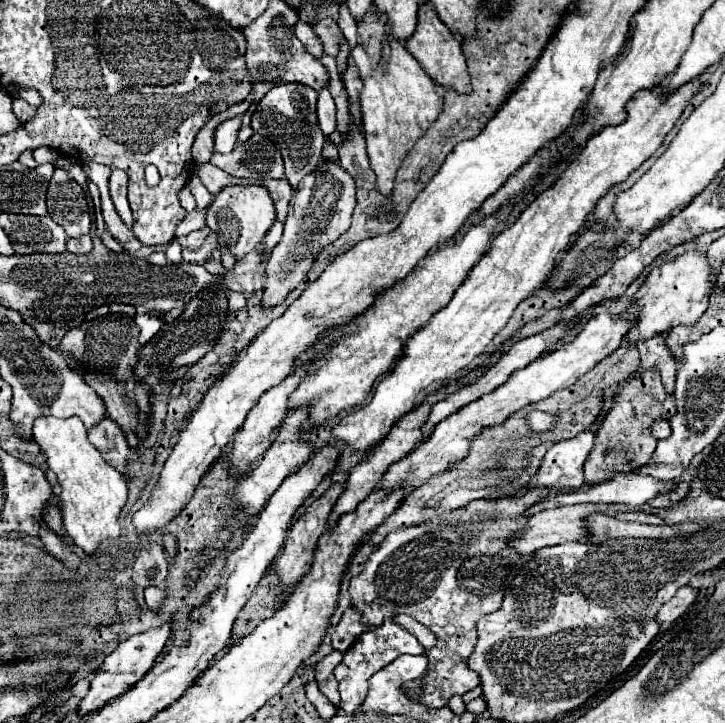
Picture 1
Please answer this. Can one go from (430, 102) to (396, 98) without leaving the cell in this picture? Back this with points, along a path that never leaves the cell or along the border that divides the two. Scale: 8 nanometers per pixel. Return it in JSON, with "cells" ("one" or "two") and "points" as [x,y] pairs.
{"cells":"one","points":[[411,97]]}

